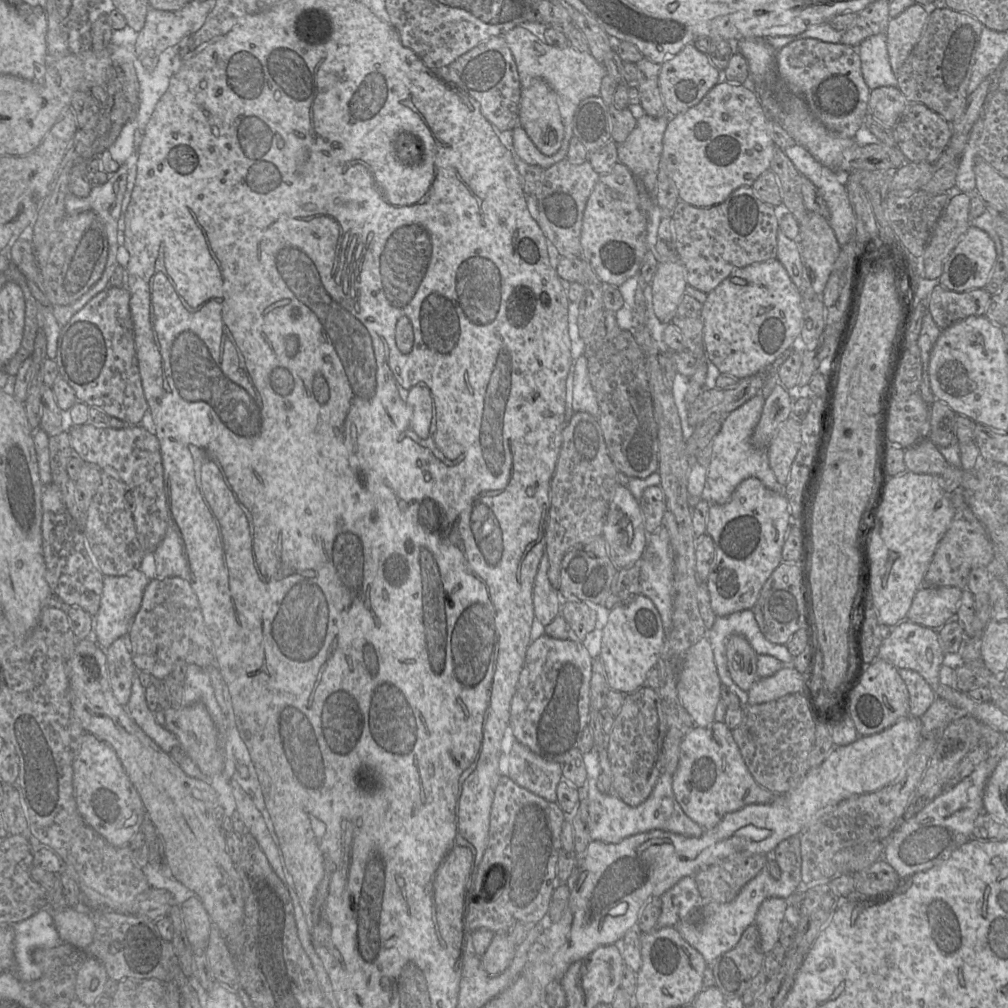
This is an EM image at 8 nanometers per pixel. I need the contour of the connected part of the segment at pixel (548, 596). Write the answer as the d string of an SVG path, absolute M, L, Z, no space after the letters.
M544 553L534 579L532 595L534 616L543 626L547 626L560 615L562 602L558 590L551 585L548 579L548 567L548 556Z

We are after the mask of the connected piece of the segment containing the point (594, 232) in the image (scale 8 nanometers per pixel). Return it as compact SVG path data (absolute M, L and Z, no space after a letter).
M617 162L613 168L599 179L587 201L581 230L582 258L587 260L598 278L604 284L620 286L636 276L644 257L649 250L647 242L647 216L639 205L637 179L622 163Z

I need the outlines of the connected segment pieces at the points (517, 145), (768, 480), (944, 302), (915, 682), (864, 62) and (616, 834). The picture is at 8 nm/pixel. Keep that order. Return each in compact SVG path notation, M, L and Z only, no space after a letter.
M517 125L512 131L515 152L528 165L537 165L547 169L568 156L568 145L561 145L555 154L547 156L537 149L520 125Z
M756 394L737 409L730 412L722 421L719 432L711 441L712 452L707 469L706 483L710 488L710 501L713 504L726 503L736 487L749 477L758 478L768 489L785 495L785 485L777 482L769 465L766 450L756 449L750 442L750 437L762 413L765 399Z
M935 283L927 298L927 310L941 329L969 316L984 315L991 298L984 288L954 292Z
M898 669L909 693L909 714L921 718L937 698L935 692L917 672L910 669Z
M886 33L870 36L856 48L863 79L870 90L883 86L898 86L892 71L886 46Z
M661 773L650 796L639 806L631 807L615 794L604 794L597 788L597 779L588 779L588 828L592 840L619 843L630 836L663 830L687 837L700 837L704 829L690 819L678 804L672 789L673 774Z

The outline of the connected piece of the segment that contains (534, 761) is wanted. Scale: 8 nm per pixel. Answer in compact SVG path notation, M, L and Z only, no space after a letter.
M516 740L510 752L508 777L520 787L556 802L557 786L563 779L562 765L544 760Z

